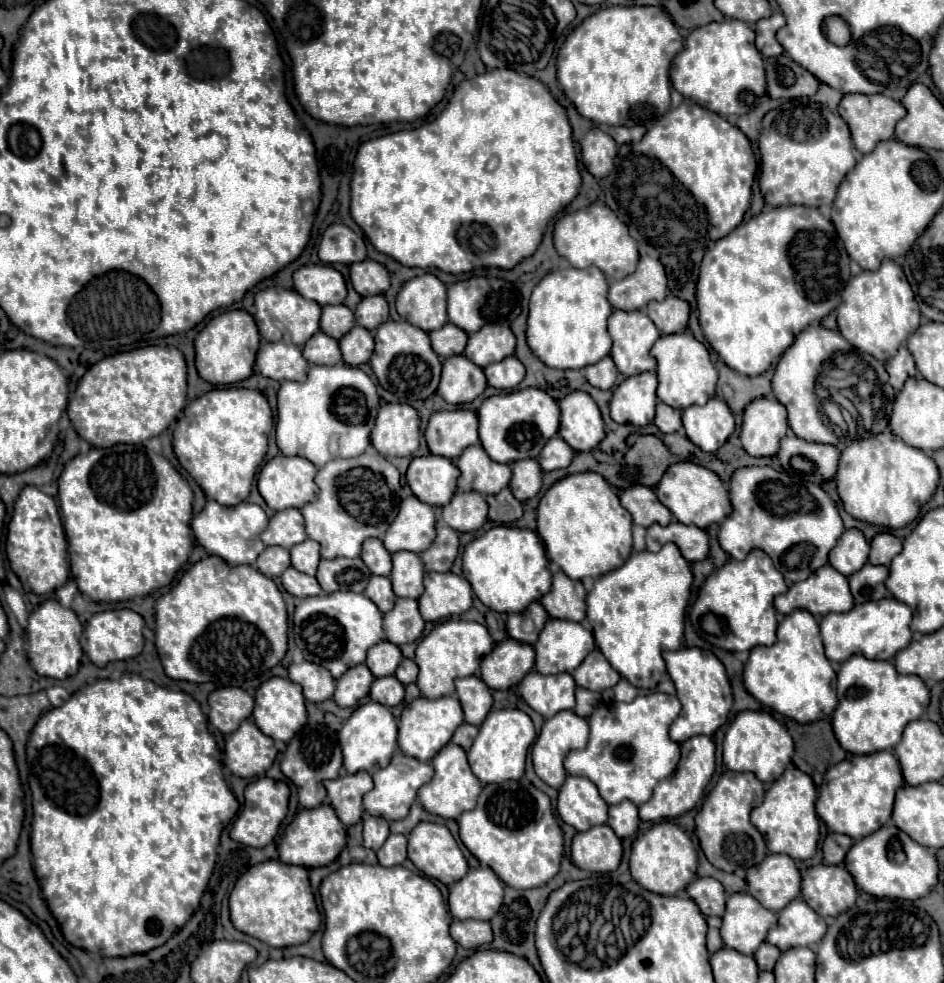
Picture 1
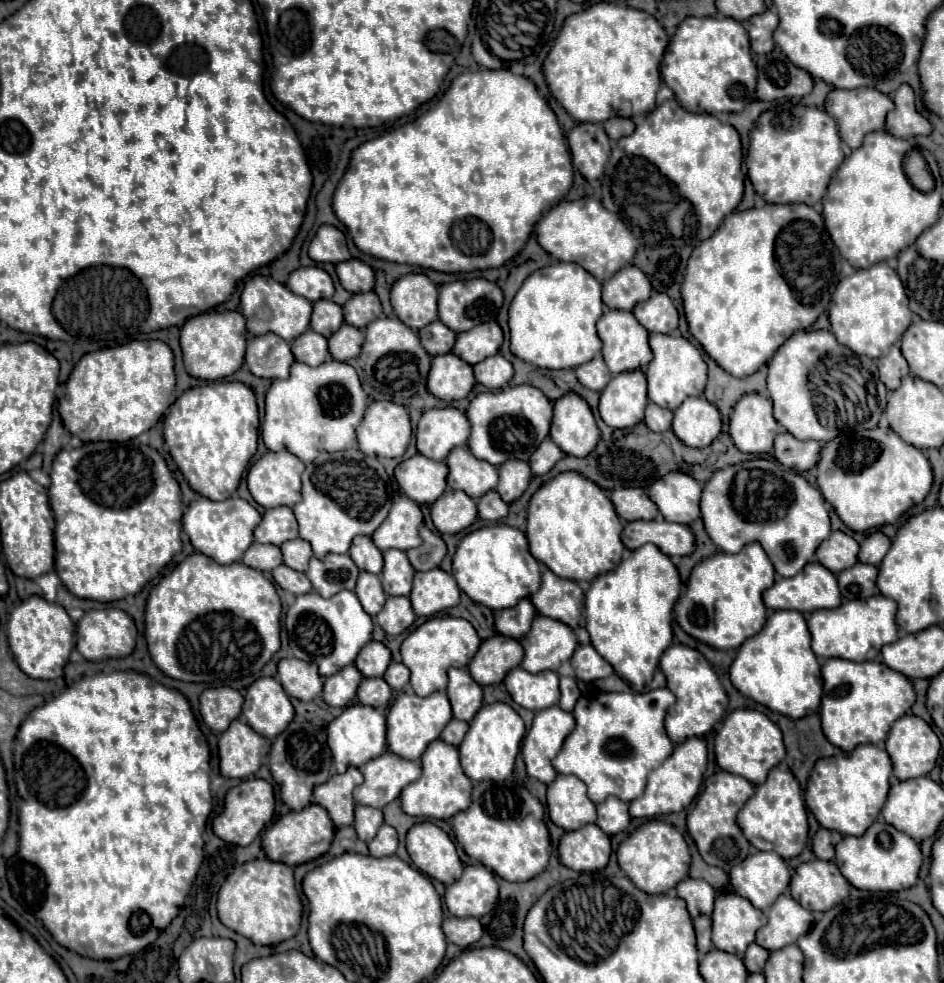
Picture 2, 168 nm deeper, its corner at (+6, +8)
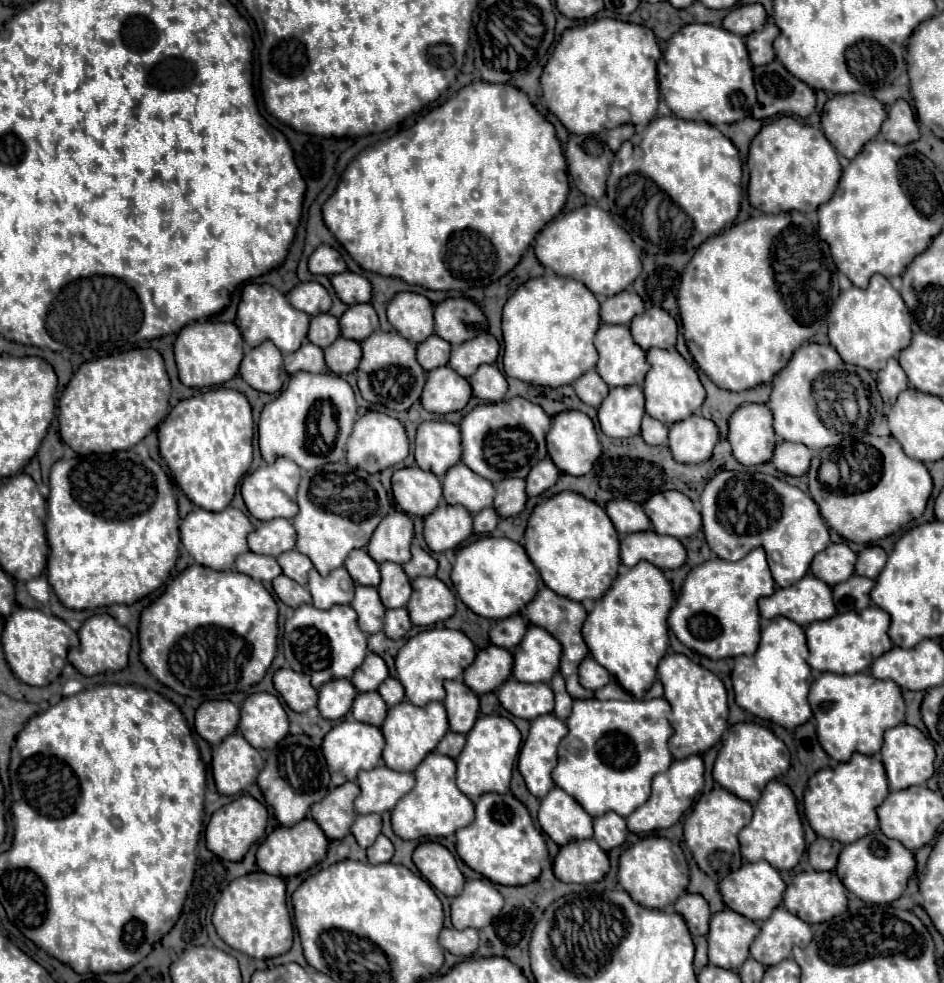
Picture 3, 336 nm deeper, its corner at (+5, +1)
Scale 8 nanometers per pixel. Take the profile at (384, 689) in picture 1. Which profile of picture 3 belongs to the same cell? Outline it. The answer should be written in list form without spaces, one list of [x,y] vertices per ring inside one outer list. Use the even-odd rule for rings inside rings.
[[[377,691],[359,693],[355,697],[351,713],[361,723],[369,723],[369,725],[381,727],[381,723],[385,721],[385,715],[387,715],[387,705],[385,705],[385,701],[381,699],[381,695]]]

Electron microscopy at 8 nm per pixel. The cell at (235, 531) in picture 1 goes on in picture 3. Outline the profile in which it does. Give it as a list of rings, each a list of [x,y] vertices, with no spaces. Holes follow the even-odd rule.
[[[227,507],[219,513],[211,513],[205,509],[193,509],[181,521],[179,531],[181,531],[183,547],[199,565],[211,567],[215,571],[229,571],[233,569],[237,555],[247,551],[247,535],[253,531],[253,525],[247,519],[247,515],[243,515],[239,509],[233,509],[233,507]]]

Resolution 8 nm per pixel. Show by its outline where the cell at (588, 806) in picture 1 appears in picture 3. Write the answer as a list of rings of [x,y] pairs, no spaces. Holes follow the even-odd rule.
[[[553,787],[553,789],[549,791],[549,795],[547,795],[545,799],[541,799],[539,825],[541,825],[541,829],[543,829],[557,845],[565,845],[565,843],[569,843],[569,841],[593,837],[593,819],[591,819],[591,817],[585,813],[585,809],[583,809],[573,797],[569,797],[561,787]]]

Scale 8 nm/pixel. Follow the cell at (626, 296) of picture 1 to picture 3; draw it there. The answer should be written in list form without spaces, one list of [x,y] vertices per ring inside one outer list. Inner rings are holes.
[[[623,291],[601,303],[601,321],[611,325],[629,325],[633,317],[641,315],[641,311],[641,297],[633,291]]]

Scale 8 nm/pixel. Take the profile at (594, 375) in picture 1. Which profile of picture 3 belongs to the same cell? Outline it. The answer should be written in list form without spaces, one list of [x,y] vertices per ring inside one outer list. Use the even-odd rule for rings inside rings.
[[[591,369],[591,371],[587,371],[583,377],[579,377],[579,379],[575,381],[573,389],[575,389],[577,397],[579,397],[583,403],[591,405],[591,407],[599,407],[601,401],[605,399],[605,395],[609,393],[609,387],[607,387],[605,381],[597,375],[595,369]]]

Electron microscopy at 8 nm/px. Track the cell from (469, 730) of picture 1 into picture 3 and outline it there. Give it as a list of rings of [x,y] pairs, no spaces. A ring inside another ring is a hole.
[[[449,731],[449,733],[445,733],[445,737],[439,741],[437,751],[439,751],[441,755],[449,755],[451,759],[455,759],[455,757],[461,753],[463,745],[465,745],[465,735],[459,735],[459,733]]]

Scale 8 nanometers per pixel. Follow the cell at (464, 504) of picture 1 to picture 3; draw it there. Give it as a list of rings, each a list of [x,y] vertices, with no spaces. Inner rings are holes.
[[[441,503],[425,517],[425,541],[433,553],[449,551],[461,545],[473,533],[473,517],[461,505]]]

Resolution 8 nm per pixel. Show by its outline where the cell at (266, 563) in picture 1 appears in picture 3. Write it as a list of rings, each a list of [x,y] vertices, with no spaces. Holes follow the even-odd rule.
[[[251,551],[237,557],[235,569],[243,575],[249,575],[255,581],[273,581],[277,575],[281,575],[281,567],[275,557],[257,555]]]

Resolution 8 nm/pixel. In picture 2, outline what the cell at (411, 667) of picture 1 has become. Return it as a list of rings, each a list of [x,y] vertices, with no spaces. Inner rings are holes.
[[[392,662],[384,672],[384,680],[390,684],[390,688],[402,690],[410,680],[410,670],[402,662]]]

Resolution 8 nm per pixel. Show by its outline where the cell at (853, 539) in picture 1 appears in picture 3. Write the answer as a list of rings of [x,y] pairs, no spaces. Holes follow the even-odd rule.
[[[831,543],[825,551],[817,553],[811,563],[811,573],[825,581],[829,587],[849,579],[855,567],[855,553],[845,543]]]

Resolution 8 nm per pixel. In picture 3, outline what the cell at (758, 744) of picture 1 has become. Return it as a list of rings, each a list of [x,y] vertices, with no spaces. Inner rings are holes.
[[[737,723],[729,729],[727,737],[723,739],[719,755],[715,759],[713,779],[735,797],[755,805],[757,799],[761,797],[765,783],[777,779],[787,769],[789,769],[789,751],[785,743],[773,735],[771,729],[765,729],[755,723]]]

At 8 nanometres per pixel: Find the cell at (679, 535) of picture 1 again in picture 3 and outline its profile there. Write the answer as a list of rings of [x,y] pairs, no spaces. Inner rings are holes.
[[[655,531],[629,533],[621,537],[621,563],[633,567],[639,561],[649,561],[659,569],[677,569],[685,563],[687,551],[679,539],[657,535]]]

